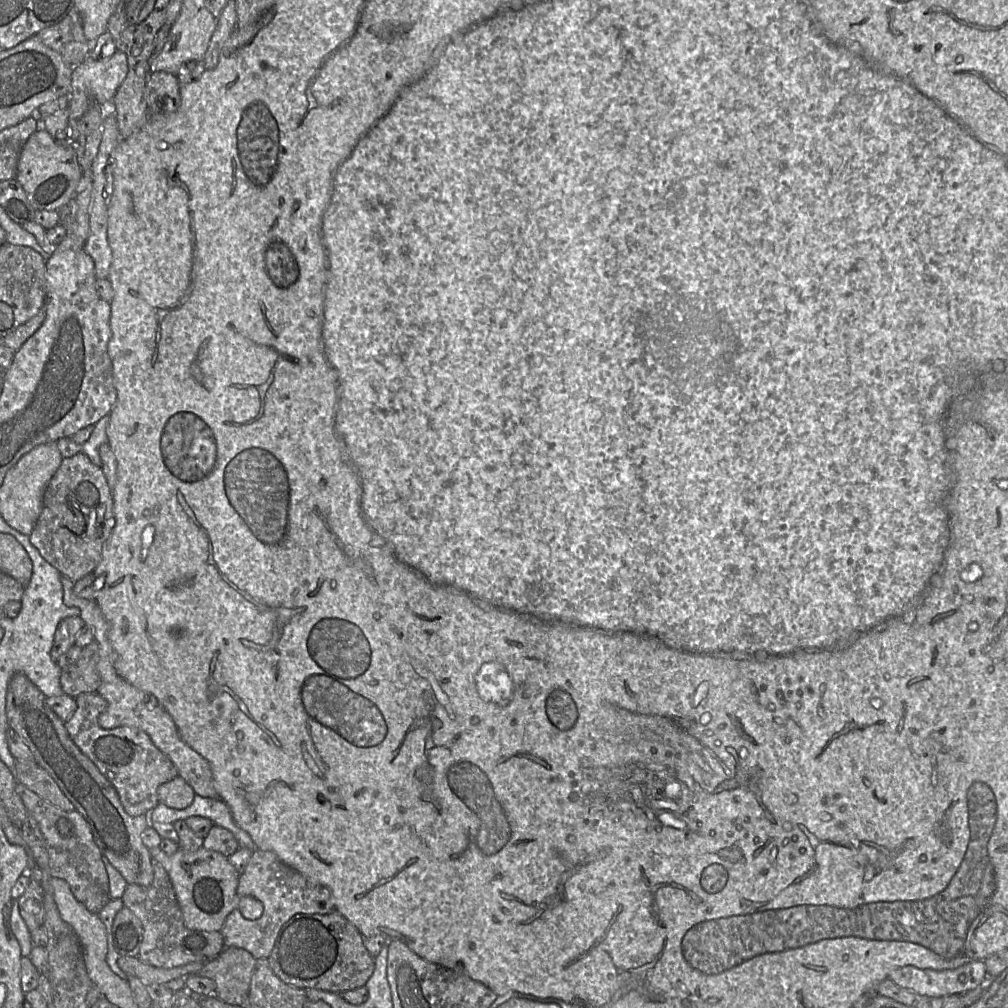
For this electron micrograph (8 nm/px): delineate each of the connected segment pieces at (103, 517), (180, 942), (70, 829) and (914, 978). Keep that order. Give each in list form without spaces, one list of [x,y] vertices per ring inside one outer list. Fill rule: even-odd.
[[[80,452],[70,458],[64,458],[51,478],[44,493],[42,512],[29,539],[50,565],[61,575],[76,582],[92,573],[99,564],[103,544],[109,538],[114,524],[112,489],[102,469]],[[73,510],[79,510],[86,521],[86,529],[81,535],[71,532],[62,524],[63,519],[74,516]]]
[[[158,861],[153,862],[153,872],[150,885],[128,883],[122,896],[124,905],[139,918],[143,925],[143,939],[138,957],[143,962],[157,967],[173,968],[191,962],[207,962],[218,956],[225,948],[221,932],[187,928],[169,874]]]
[[[20,782],[16,784],[15,791],[30,816],[37,822],[45,839],[51,876],[66,880],[76,899],[89,911],[99,913],[110,900],[109,879],[102,861],[102,854],[94,841],[87,821],[78,811],[62,810]]]
[[[982,960],[941,971],[904,966],[892,970],[888,978],[901,988],[934,998],[963,994],[989,980],[986,965]]]

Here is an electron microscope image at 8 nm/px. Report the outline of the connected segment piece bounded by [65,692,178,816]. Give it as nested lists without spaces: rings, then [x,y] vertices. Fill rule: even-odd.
[[[98,692],[81,693],[75,700],[77,709],[65,722],[71,739],[115,787],[129,815],[149,814],[160,803],[158,787],[178,775],[176,766],[143,730],[130,726],[102,728],[98,723],[98,717],[108,704]]]

